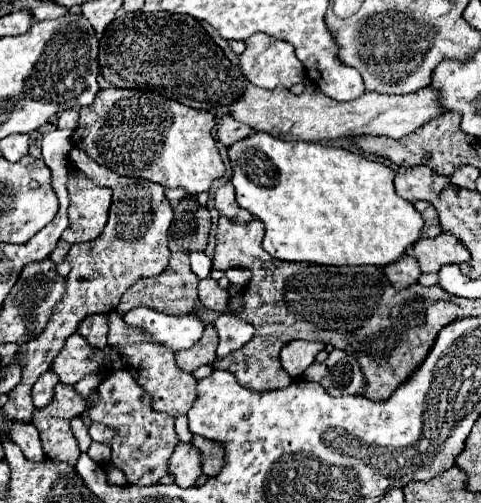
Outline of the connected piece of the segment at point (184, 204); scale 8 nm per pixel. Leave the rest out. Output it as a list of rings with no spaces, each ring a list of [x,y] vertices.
[[[185,197],[175,207],[175,217],[169,227],[169,251],[191,253],[205,251],[211,227],[211,215],[191,197]]]

